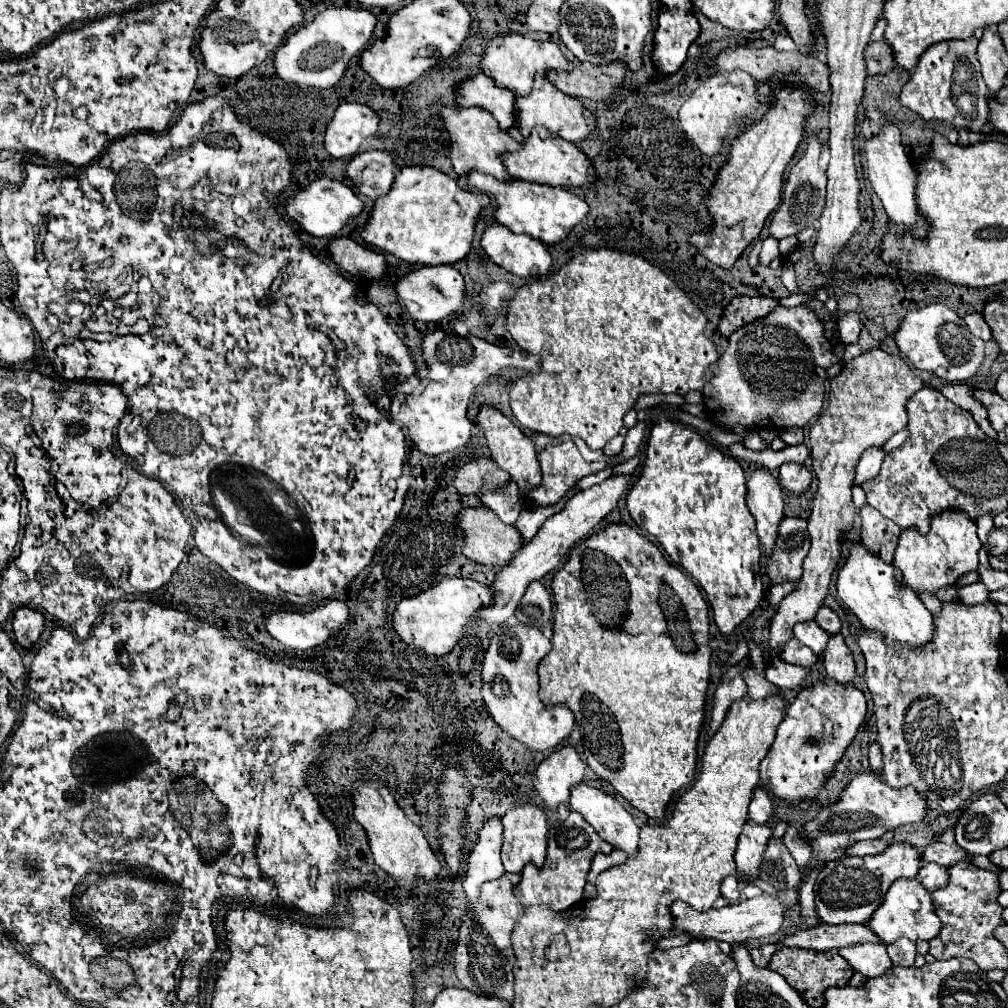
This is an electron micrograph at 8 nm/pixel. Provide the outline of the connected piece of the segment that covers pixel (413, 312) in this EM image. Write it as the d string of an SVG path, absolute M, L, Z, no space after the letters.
M423 266L407 276L399 278L397 282L397 294L399 294L399 304L407 308L409 316L413 320L421 322L439 322L457 310L463 308L465 300L465 278L455 270L453 266Z

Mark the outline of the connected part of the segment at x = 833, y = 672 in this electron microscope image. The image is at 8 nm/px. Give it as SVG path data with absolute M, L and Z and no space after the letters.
M835 634L825 652L823 652L823 662L825 662L825 670L827 670L827 676L835 682L841 682L841 684L847 684L855 678L855 662L853 662L853 654L851 650L847 648L845 640L841 634Z

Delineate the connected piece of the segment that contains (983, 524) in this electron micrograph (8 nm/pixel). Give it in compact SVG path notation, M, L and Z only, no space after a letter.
M981 518L981 520L977 522L977 528L979 528L977 534L979 534L979 540L981 540L981 544L983 544L983 548L987 550L989 556L993 556L993 554L991 554L991 546L989 546L989 540L987 540L987 538L989 538L989 532L993 530L993 527L994 522L991 518Z

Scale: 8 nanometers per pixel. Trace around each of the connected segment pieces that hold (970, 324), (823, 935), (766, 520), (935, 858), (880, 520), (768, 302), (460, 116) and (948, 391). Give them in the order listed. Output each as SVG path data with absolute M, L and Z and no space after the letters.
M975 312L975 314L967 314L965 318L965 324L967 324L967 328L975 334L975 336L979 336L983 342L989 342L991 340L991 328L987 326L987 322L983 320L983 316L979 314L979 312Z
M819 924L817 928L799 930L797 934L783 938L785 946L799 946L809 950L841 950L845 946L863 942L881 944L879 936L875 936L875 932L871 932L871 928L865 924Z
M753 470L747 480L747 506L755 518L757 534L765 556L771 556L779 538L779 520L783 520L783 492L777 478L765 470Z
M931 842L923 852L925 862L937 862L943 866L953 866L957 862L969 862L969 854L957 844L945 844L945 842Z
M865 506L859 514L863 520L863 530L861 530L863 546L889 564L897 550L901 528L891 520L887 520L883 514L875 512L875 508L871 506Z
M739 296L739 298L733 298L731 304L725 308L721 324L719 324L717 330L723 336L729 336L731 332L741 328L743 324L749 324L755 318L767 316L767 312L773 312L775 306L779 306L779 300L769 298L769 296L757 296L757 298Z
M443 108L441 118L451 134L451 162L459 176L463 174L467 176L471 170L479 170L483 174L495 176L497 180L515 180L503 166L503 156L519 150L521 144L513 136L503 132L489 112L483 112L483 108L463 108L463 110Z
M943 384L939 386L939 392L949 398L953 404L963 406L965 410L969 410L973 414L973 418L977 420L977 424L991 438L1000 442L997 432L992 428L987 418L987 408L975 398L975 388L967 386L967 384Z

